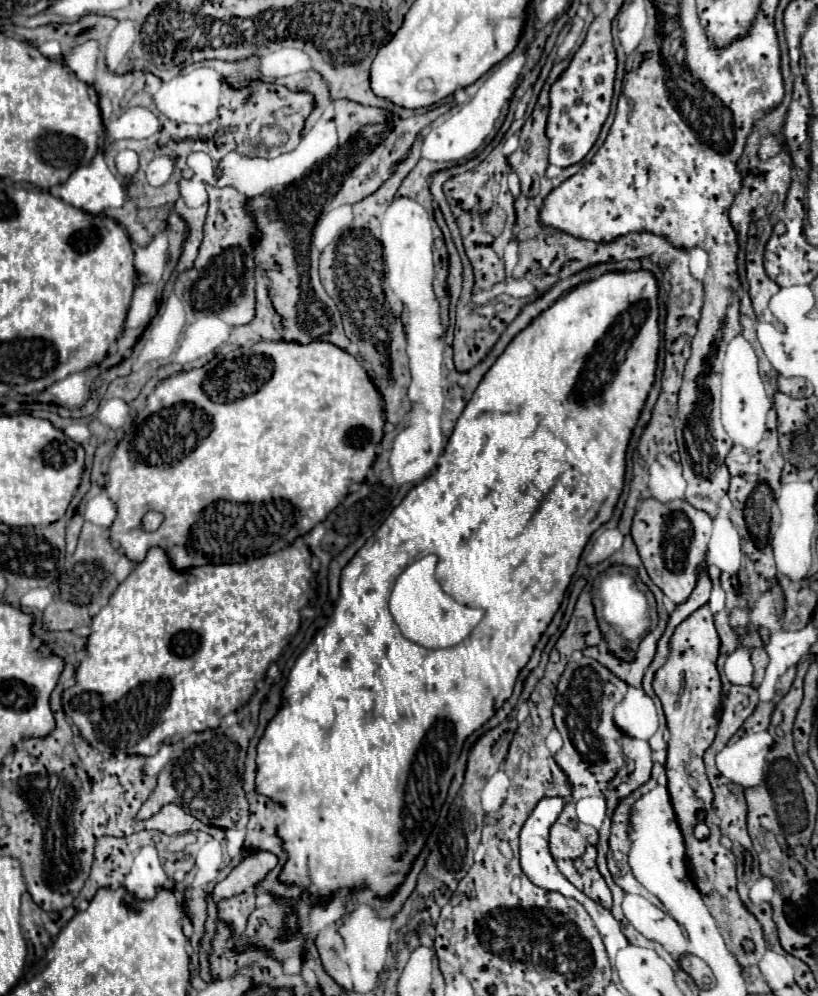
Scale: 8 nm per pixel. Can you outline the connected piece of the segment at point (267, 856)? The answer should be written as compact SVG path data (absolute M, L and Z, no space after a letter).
M258 850L250 856L246 856L222 882L216 884L212 898L214 900L224 900L238 896L256 884L264 880L264 876L278 864L278 858L272 852Z

